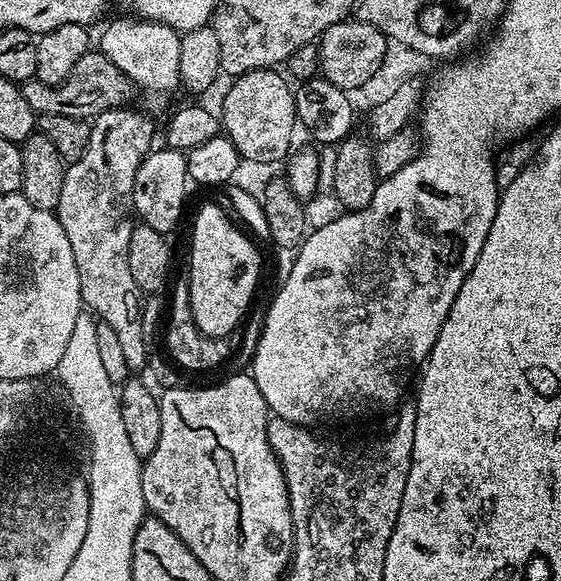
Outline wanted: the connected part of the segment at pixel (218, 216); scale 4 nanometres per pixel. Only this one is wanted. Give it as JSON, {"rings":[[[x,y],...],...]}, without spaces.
{"rings":[[[206,205],[194,217],[194,230],[190,233],[188,280],[192,319],[196,327],[209,337],[229,338],[230,332],[250,309],[250,300],[258,289],[258,276],[262,273],[262,257],[253,245],[255,242],[223,209],[218,205]]]}

